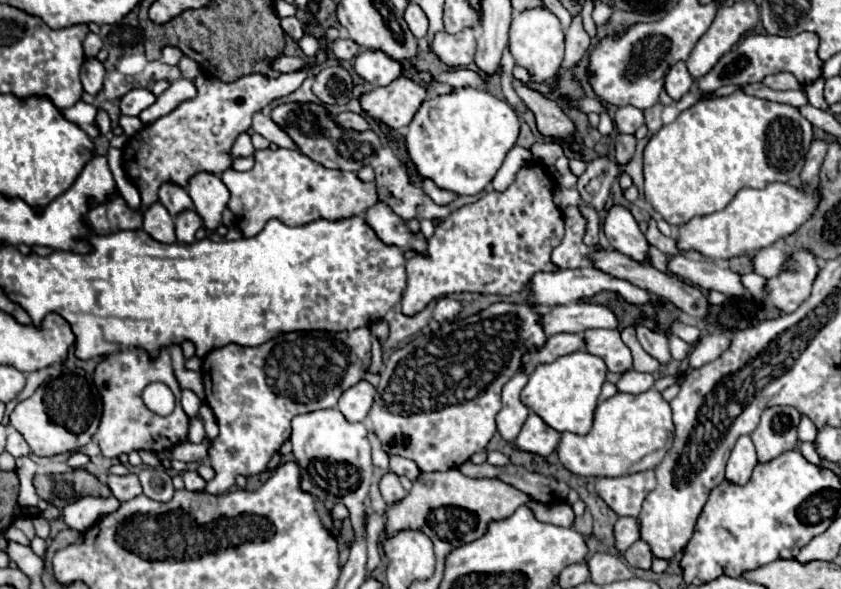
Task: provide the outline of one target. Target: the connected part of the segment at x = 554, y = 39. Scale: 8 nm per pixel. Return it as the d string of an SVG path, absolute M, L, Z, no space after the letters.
M547 8L513 12L513 20L509 28L509 52L515 58L515 66L521 66L531 74L531 84L541 84L553 78L561 66L565 52L565 32L557 16Z

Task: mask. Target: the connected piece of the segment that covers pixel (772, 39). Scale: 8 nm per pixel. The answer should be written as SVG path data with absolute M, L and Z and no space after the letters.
M803 32L793 38L747 34L745 38L741 38L741 42L733 50L723 54L723 58L703 78L697 80L697 88L701 92L713 92L725 84L761 82L765 76L777 74L777 72L791 72L797 76L797 80L803 86L807 86L821 76L823 62L817 56L817 48L819 48L819 38L817 34L811 34L811 32Z

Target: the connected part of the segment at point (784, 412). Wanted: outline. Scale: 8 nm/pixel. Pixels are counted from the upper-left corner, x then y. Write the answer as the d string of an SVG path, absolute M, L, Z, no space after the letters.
M771 406L763 412L759 426L751 434L761 464L797 448L799 418L801 414L791 406Z

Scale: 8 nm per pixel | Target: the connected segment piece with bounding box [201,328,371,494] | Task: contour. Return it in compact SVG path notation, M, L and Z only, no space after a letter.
M357 328L357 330L351 330L351 332L339 332L339 334L329 334L329 332L289 332L289 334L281 334L261 346L255 346L255 348L245 348L245 346L239 346L239 344L229 344L229 346L223 346L223 348L217 348L213 352L209 352L205 358L203 358L203 368L201 368L201 374L203 374L203 384L205 384L205 398L207 398L207 404L211 406L215 418L217 418L217 424L219 424L219 436L215 440L211 440L211 450L209 450L209 464L211 468L215 470L215 478L207 482L205 486L205 492L209 494L225 494L227 490L231 490L231 486L235 484L235 478L241 474L241 476L255 476L259 472L263 472L271 460L271 456L281 448L281 444L289 438L291 434L291 418L297 416L297 414L305 414L305 412L313 412L313 410L323 410L323 408L333 408L337 406L337 400L341 398L343 390L355 386L363 374L367 372L369 368L369 362L371 362L371 332L369 328Z

